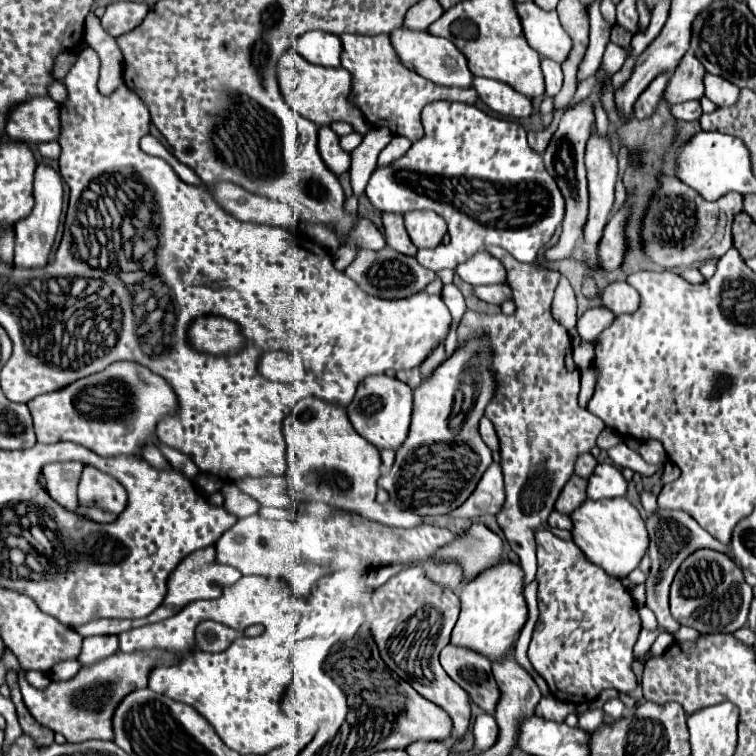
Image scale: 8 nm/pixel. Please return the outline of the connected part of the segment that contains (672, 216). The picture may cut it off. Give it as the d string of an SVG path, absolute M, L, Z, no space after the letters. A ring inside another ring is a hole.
M662 174L658 176L658 188L652 192L646 214L642 218L642 250L648 260L666 270L720 258L732 248L732 218L740 210L742 194L738 192L728 192L716 202L708 202L676 176Z

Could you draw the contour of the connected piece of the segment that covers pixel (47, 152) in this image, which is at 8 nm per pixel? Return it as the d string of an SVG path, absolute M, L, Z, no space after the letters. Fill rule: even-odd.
M52 140L52 142L42 142L42 144L38 146L38 150L40 150L42 156L52 158L52 160L56 160L56 158L60 156L60 144L58 144L56 140Z

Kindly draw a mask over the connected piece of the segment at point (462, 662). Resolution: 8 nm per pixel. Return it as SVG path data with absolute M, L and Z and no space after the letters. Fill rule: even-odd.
M454 644L444 646L440 658L446 674L460 684L484 712L492 714L498 704L498 686L490 670L490 660L480 652Z

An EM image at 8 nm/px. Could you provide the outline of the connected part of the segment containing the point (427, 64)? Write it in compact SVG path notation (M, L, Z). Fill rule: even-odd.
M400 26L396 30L392 30L390 34L390 44L396 52L396 56L400 58L400 62L416 72L418 76L440 84L440 86L458 86L458 88L470 88L472 82L472 74L468 70L468 62L464 58L464 54L446 38L436 38L428 32L418 32L418 30L408 30L406 26Z

